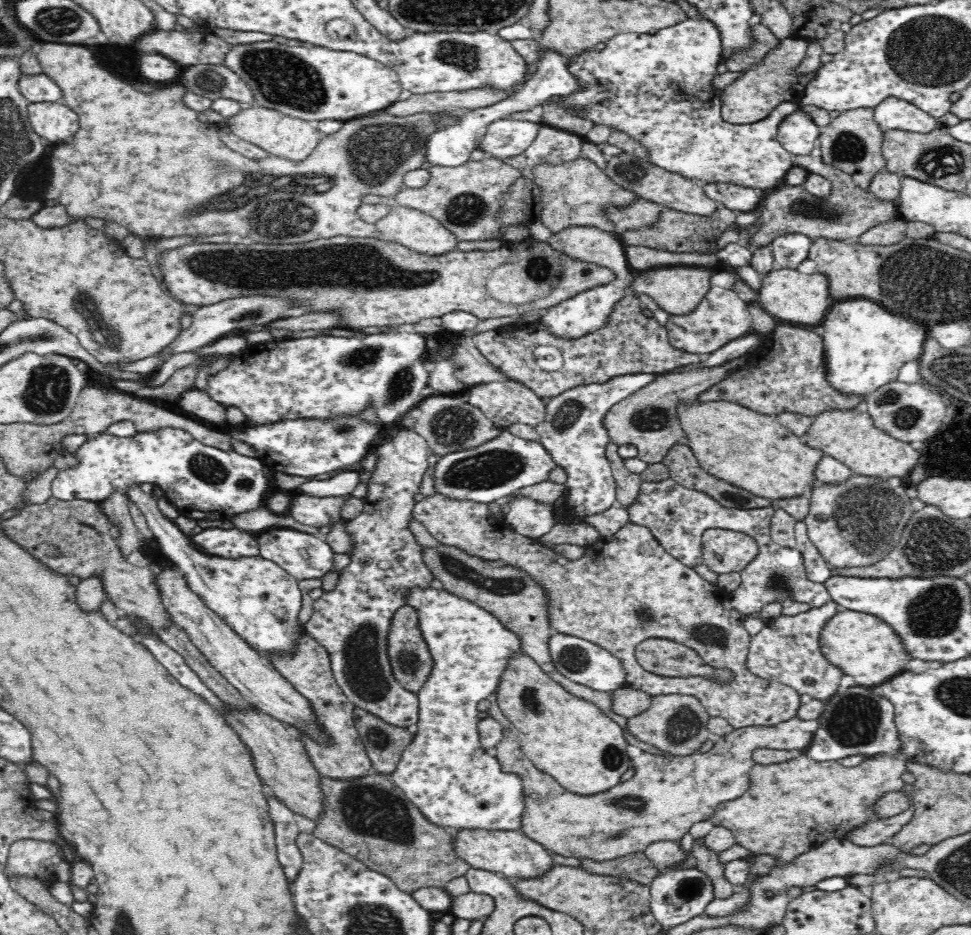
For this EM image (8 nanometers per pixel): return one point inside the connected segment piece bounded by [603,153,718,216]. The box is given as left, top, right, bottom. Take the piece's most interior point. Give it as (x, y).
(648, 181)

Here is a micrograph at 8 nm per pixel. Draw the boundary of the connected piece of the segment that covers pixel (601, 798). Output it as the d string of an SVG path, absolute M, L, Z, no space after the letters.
M497 692L488 698L489 716L495 718L503 727L503 737L492 752L501 764L502 771L516 773L522 778L524 792L524 812L522 812L522 828L520 831L532 840L539 842L552 854L573 856L574 858L590 858L598 862L612 860L633 852L642 852L653 842L680 841L689 832L690 827L701 820L710 819L714 808L720 802L728 802L742 796L750 788L750 771L754 763L754 752L758 749L778 751L804 751L811 744L813 733L804 732L800 728L800 719L794 718L775 724L774 726L755 726L734 729L730 734L721 736L710 752L696 752L689 756L658 756L643 752L632 759L634 776L611 789L593 795L578 795L567 791L552 775L538 770L525 757L519 745L516 728L503 715L497 705Z

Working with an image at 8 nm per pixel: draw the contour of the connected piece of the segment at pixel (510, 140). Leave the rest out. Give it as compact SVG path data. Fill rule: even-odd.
M510 117L495 120L483 130L480 150L506 163L516 155L525 154L540 133L541 125Z

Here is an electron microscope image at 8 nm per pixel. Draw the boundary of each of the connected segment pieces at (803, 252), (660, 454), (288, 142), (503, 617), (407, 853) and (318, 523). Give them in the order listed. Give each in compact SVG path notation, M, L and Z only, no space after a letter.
M788 233L772 240L770 247L774 267L797 269L800 262L808 258L813 239L802 233Z
M744 354L720 366L693 367L662 374L609 410L606 418L603 419L603 425L610 437L605 455L611 462L616 483L616 500L619 506L627 508L638 500L642 480L639 474L632 473L624 467L617 448L624 444L632 444L637 448L637 457L640 460L648 464L660 463L673 444L685 443L686 441L685 432L678 420L678 405L680 403L692 404L701 392L714 386L714 384L718 384L718 382L722 382L734 370L744 366L747 357L748 355Z
M264 107L240 109L235 115L227 118L227 129L235 136L266 150L270 155L281 156L295 162L306 160L320 144L322 137L314 121L294 118Z
M438 543L438 546L424 547L421 551L426 566L433 576L442 582L443 588L477 604L480 608L485 608L487 612L494 614L494 617L498 617L506 628L519 636L520 653L536 661L543 672L546 672L549 678L560 684L567 692L600 707L602 712L622 727L623 734L628 734L627 718L616 714L612 709L612 692L598 692L576 684L566 679L554 666L549 652L549 638L553 633L549 622L550 601L548 601L546 589L540 587L540 583L532 575L510 565L497 564L472 556L456 546Z
M384 773L346 780L320 776L319 784L323 794L323 813L311 834L342 849L362 861L368 868L390 877L397 888L403 892L411 895L423 887L444 888L444 885L454 876L465 876L466 871L471 867L456 855L453 834L428 822L404 791Z
M293 493L289 515L300 524L318 527L330 525L341 518L340 506L350 495L316 497L304 493Z

